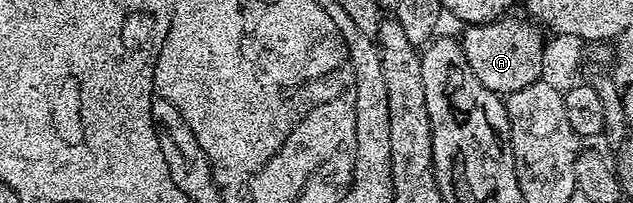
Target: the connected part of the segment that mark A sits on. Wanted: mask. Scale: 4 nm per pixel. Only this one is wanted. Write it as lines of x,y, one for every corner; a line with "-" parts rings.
499,18
491,24
471,24
460,36
464,58
472,66
472,74
488,90
499,94
509,94
543,79
544,32
537,23
529,19
510,20

